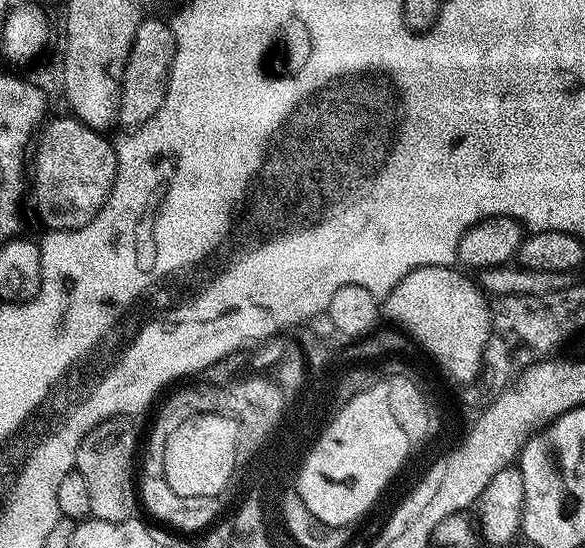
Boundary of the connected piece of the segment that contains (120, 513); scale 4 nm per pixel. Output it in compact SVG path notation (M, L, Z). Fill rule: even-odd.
M113 416L104 420L93 432L84 435L84 441L76 451L75 471L82 474L90 493L90 510L92 516L106 522L131 520L138 512L138 463L136 464L136 428L127 416Z

